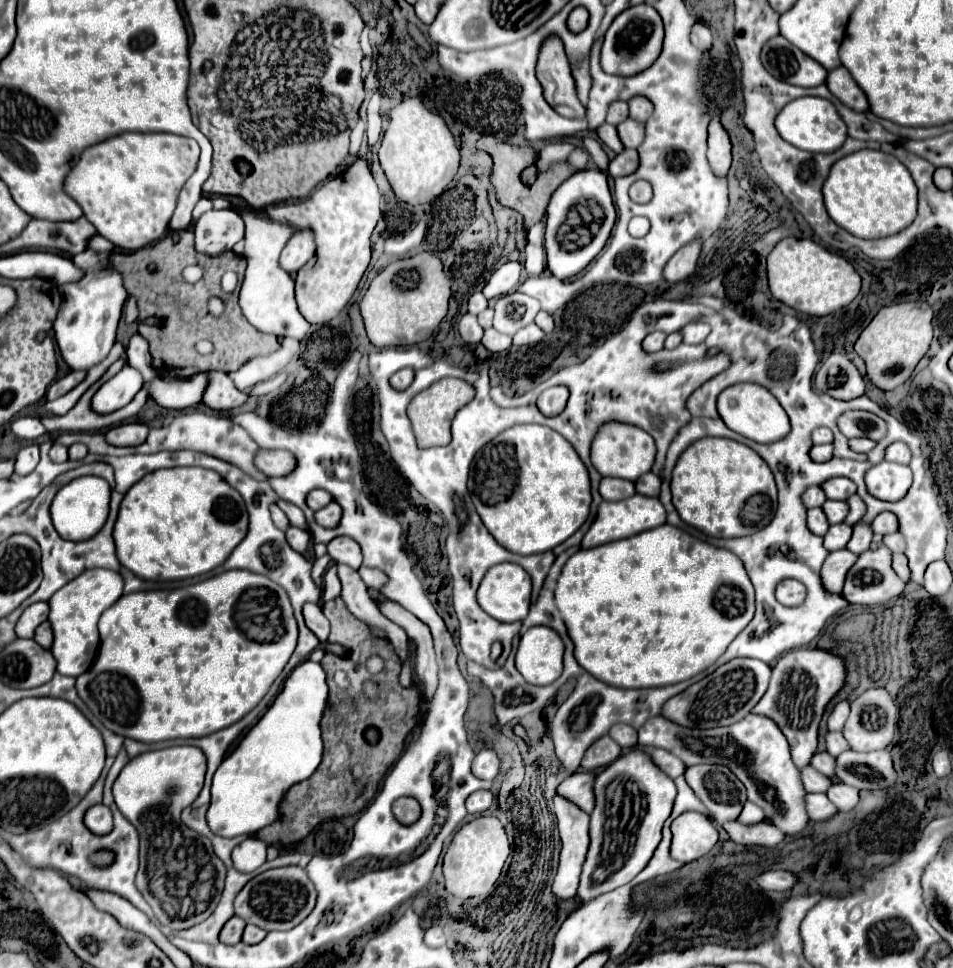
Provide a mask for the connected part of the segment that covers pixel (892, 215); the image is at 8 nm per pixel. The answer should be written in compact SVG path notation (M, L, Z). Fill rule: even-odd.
M862 149L842 157L824 181L824 201L836 225L862 239L880 239L904 231L916 219L918 193L912 175L896 157L874 149Z

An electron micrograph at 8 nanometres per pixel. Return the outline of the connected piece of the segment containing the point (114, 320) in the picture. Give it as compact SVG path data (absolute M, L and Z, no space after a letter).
M86 249L72 257L74 265L84 271L80 281L72 281L60 285L62 303L58 309L58 317L54 321L54 335L60 349L60 355L70 371L88 371L100 361L104 361L114 345L116 327L122 315L124 301L128 297L120 273L108 267L110 253L96 253Z

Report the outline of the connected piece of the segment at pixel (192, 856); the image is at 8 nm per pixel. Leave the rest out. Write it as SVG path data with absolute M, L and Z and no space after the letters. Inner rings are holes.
M182 745L182 747L168 747L160 751L148 751L138 757L134 757L118 775L114 781L114 801L120 809L120 813L138 829L140 833L140 869L136 875L136 887L152 907L156 919L172 929L190 929L204 919L210 917L210 913L216 909L222 889L224 889L224 877L226 867L224 863L214 855L212 845L206 837L196 835L188 827L180 823L180 813L184 807L192 805L204 785L206 775L206 757L200 753L198 747ZM170 787L176 787L174 795L168 795L166 791Z

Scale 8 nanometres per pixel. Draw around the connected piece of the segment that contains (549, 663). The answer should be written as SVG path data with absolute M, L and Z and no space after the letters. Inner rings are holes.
M550 627L528 629L518 645L516 669L530 685L550 685L562 675L564 643Z

